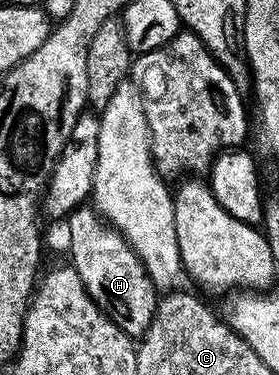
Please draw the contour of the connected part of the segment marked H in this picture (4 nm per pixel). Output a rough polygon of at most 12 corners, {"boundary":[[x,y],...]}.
{"boundary":[[75,236],[70,267],[125,334],[142,338],[157,291],[123,236]]}

